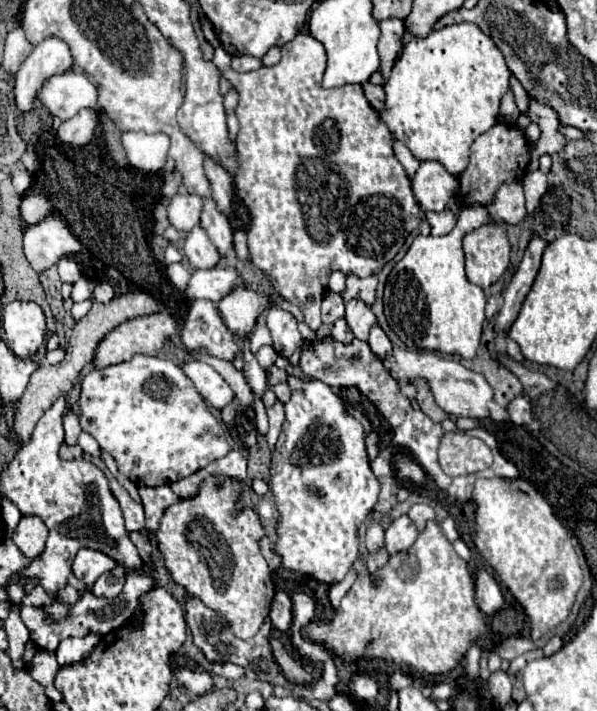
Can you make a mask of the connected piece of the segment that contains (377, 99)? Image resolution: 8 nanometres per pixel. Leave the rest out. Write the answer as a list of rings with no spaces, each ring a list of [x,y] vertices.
[[[364,83],[364,93],[366,93],[366,99],[370,101],[370,105],[372,105],[376,111],[382,111],[382,109],[384,109],[384,89],[382,89],[380,85]]]

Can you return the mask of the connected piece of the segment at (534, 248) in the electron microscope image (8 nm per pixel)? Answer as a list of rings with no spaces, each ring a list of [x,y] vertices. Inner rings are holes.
[[[534,237],[530,241],[518,271],[514,273],[510,285],[504,291],[502,309],[494,319],[494,331],[496,333],[506,333],[510,329],[510,325],[516,321],[518,311],[522,307],[522,301],[526,299],[526,295],[528,295],[528,291],[536,279],[536,273],[540,269],[540,259],[542,259],[544,247],[546,247],[546,243],[540,237]]]

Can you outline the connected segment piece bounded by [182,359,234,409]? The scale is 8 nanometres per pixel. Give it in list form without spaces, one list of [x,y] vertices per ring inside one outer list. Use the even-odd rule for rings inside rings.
[[[190,359],[190,361],[186,361],[186,365],[182,369],[194,381],[198,393],[208,401],[210,407],[222,409],[224,405],[228,405],[234,399],[234,391],[230,389],[230,385],[210,365]]]

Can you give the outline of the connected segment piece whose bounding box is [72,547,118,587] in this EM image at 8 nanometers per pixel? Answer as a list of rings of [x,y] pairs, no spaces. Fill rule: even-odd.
[[[82,547],[76,557],[74,557],[74,563],[72,563],[72,573],[76,575],[76,579],[84,581],[88,587],[94,585],[94,581],[102,575],[102,573],[108,573],[110,569],[114,569],[118,563],[108,557],[106,553],[102,551],[94,551],[94,549],[88,549],[88,547]]]

